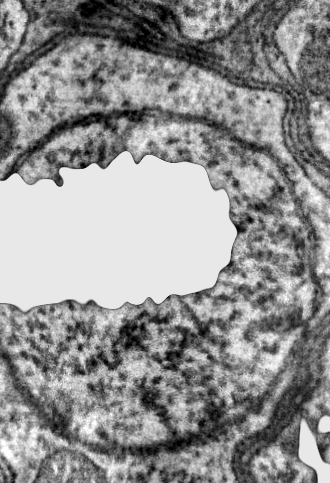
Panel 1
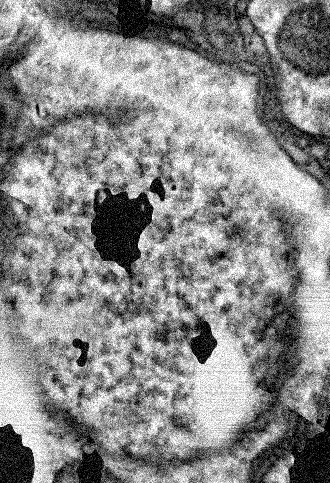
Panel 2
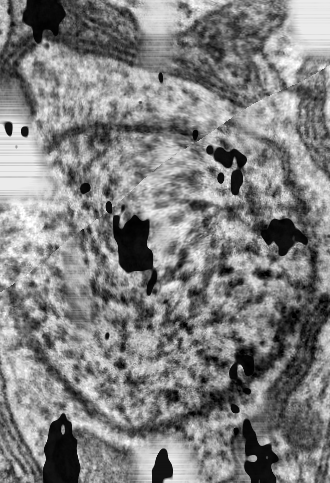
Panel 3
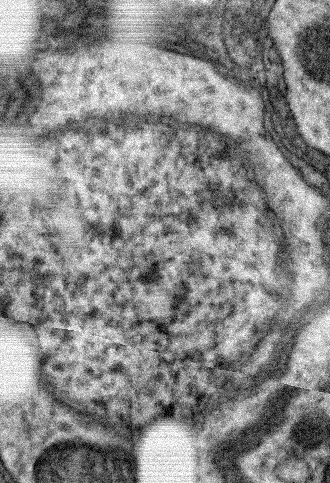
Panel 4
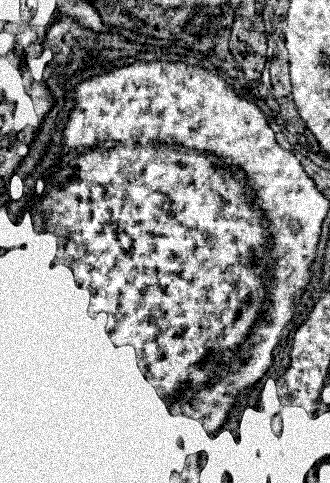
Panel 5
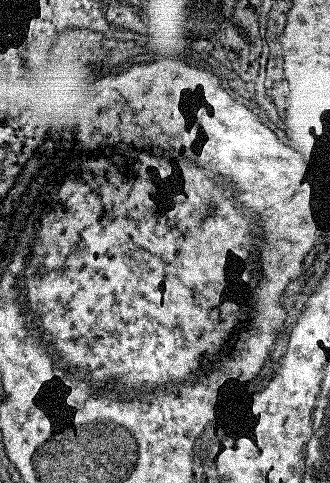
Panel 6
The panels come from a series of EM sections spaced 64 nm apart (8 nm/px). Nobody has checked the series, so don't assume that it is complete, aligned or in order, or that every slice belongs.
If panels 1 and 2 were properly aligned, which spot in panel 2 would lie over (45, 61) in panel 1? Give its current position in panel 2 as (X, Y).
(38, 50)

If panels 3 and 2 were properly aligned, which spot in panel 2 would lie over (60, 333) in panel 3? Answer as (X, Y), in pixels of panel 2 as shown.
(68, 363)

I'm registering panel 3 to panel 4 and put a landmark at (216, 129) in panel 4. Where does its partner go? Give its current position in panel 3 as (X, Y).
(253, 134)

